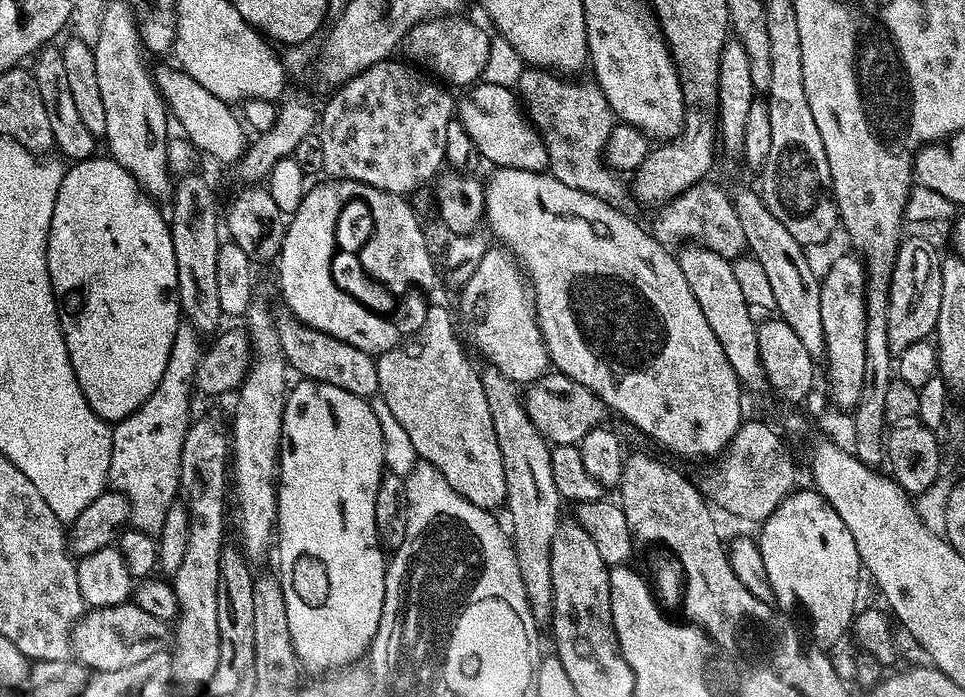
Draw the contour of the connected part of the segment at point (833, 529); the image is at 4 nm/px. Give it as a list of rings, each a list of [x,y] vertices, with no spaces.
[[[801,490],[794,491],[777,512],[762,524],[764,533],[758,536],[758,540],[762,545],[766,571],[770,576],[770,584],[773,586],[774,594],[777,595],[778,605],[787,606],[786,604],[801,604],[801,606],[808,611],[809,618],[816,620],[816,632],[820,635],[821,642],[824,644],[836,644],[847,632],[850,632],[858,615],[856,599],[860,596],[860,572],[862,576],[862,565],[860,555],[858,554],[858,546],[854,542],[854,534],[850,534],[850,530],[846,530],[846,522],[842,522],[842,518],[838,518],[838,510],[834,510],[834,506],[830,506],[825,502],[824,497],[820,495],[819,491],[811,491],[812,492],[801,492]]]

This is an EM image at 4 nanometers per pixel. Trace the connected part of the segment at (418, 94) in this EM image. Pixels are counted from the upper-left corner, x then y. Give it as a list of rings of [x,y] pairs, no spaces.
[[[399,60],[384,61],[376,64],[374,67],[368,68],[360,73],[355,79],[350,80],[343,88],[339,89],[335,96],[323,108],[320,116],[320,137],[323,142],[323,173],[329,179],[356,181],[359,184],[368,185],[371,188],[382,190],[386,193],[393,193],[398,197],[404,198],[410,196],[410,193],[422,187],[426,182],[431,183],[442,171],[447,163],[447,148],[448,148],[448,127],[454,121],[456,116],[456,100],[450,96],[449,92],[443,85],[435,81],[428,81],[419,76],[411,65],[404,65]]]

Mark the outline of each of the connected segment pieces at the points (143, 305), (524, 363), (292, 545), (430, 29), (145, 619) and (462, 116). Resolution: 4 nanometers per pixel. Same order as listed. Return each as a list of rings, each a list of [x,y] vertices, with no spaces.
[[[93,158],[73,163],[64,173],[64,181],[58,190],[58,202],[54,206],[54,218],[48,235],[48,269],[52,279],[52,289],[60,306],[60,325],[66,338],[66,346],[70,350],[70,362],[74,366],[74,374],[82,386],[82,394],[86,394],[86,402],[96,414],[115,426],[120,421],[130,418],[158,390],[162,382],[162,374],[166,374],[166,366],[170,362],[170,350],[174,350],[174,338],[182,323],[180,307],[180,287],[178,286],[178,262],[174,258],[174,238],[169,221],[160,213],[161,205],[153,200],[127,172],[120,163],[111,158]]]
[[[489,247],[486,258],[482,258],[482,266],[478,266],[478,274],[470,278],[470,282],[462,290],[462,296],[465,306],[468,307],[468,316],[476,327],[476,344],[491,367],[497,368],[502,374],[506,374],[506,378],[521,386],[535,385],[536,381],[549,375],[548,347],[536,317],[536,298],[520,261],[507,248]]]
[[[304,380],[291,389],[288,405],[284,411],[284,440],[280,443],[280,467],[278,469],[278,495],[280,498],[280,523],[278,525],[278,556],[280,552],[280,584],[284,587],[286,614],[290,618],[290,638],[294,638],[294,650],[305,669],[317,668],[323,674],[331,669],[353,665],[369,651],[378,634],[382,620],[383,603],[386,601],[386,555],[376,532],[376,495],[386,475],[384,467],[384,443],[382,426],[374,414],[369,401],[358,398],[338,386],[318,384],[315,380]]]
[[[436,17],[435,20],[424,21],[408,35],[406,52],[408,48],[413,59],[410,60],[415,65],[421,66],[421,63],[426,69],[434,72],[437,79],[468,88],[483,77],[489,61],[492,38],[476,25],[461,18]]]
[[[135,602],[89,611],[72,633],[75,659],[95,672],[118,672],[137,666],[155,653],[169,651],[174,632],[167,621],[154,618]]]
[[[480,82],[468,93],[464,101],[459,101],[458,120],[465,127],[481,157],[485,156],[496,168],[542,173],[549,171],[550,154],[544,139],[528,119],[513,89]]]

